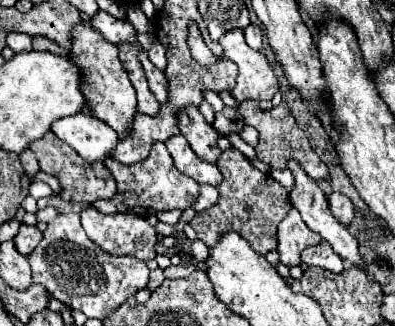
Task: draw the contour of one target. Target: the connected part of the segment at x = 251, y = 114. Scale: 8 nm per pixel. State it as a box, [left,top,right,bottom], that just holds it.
[237,101,329,181]

